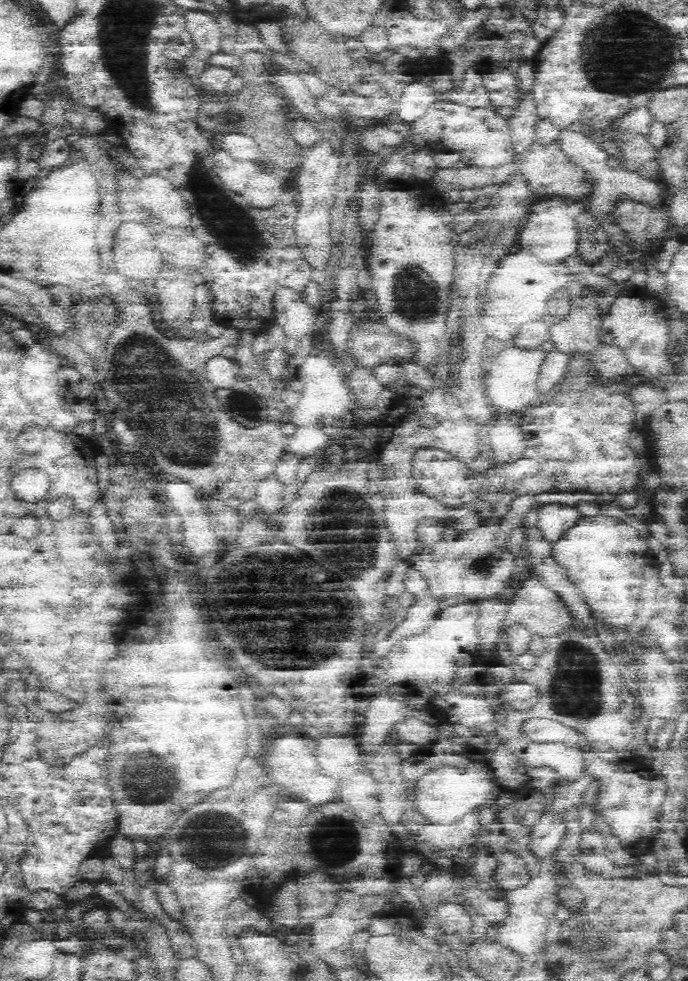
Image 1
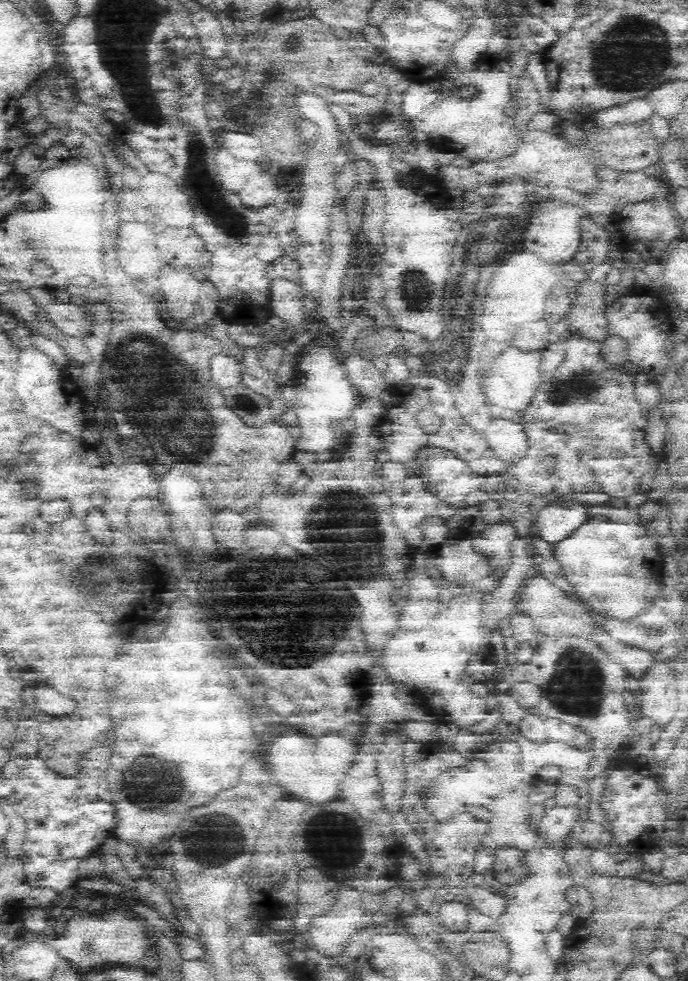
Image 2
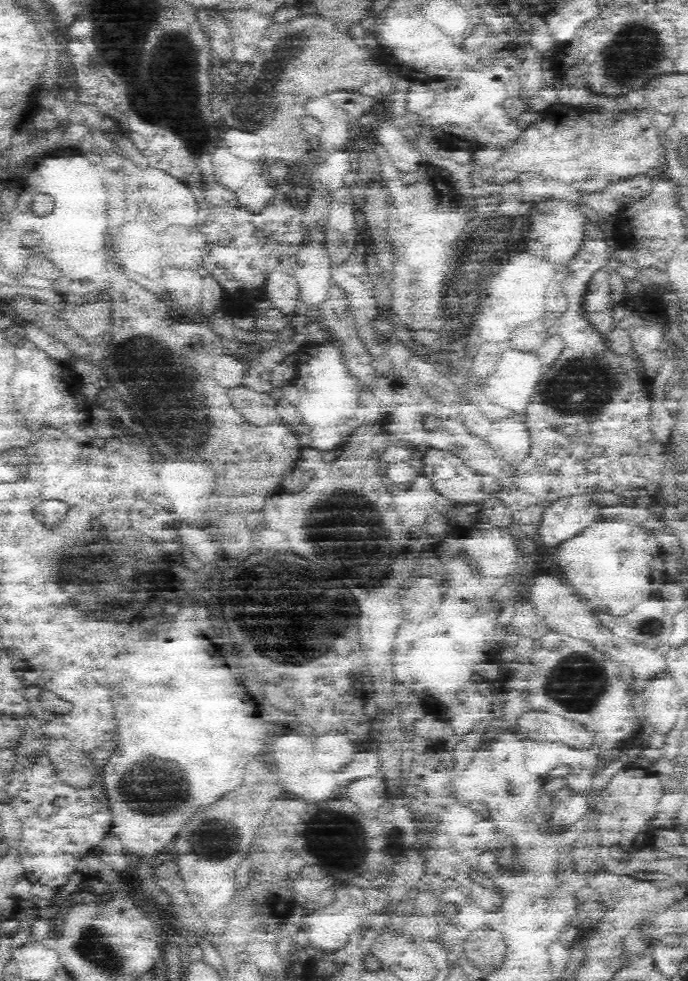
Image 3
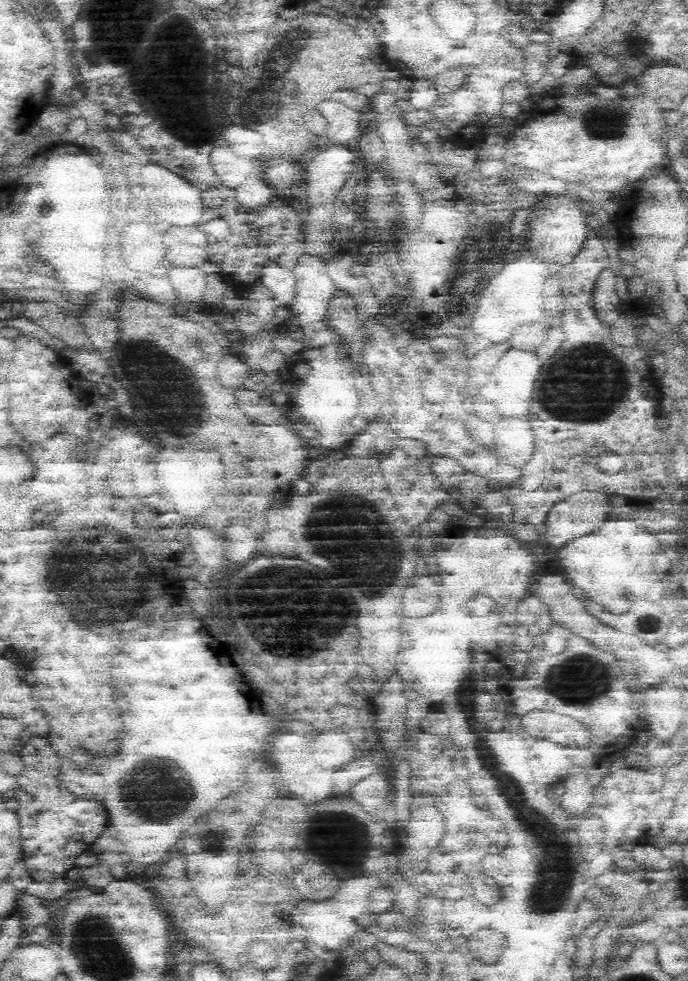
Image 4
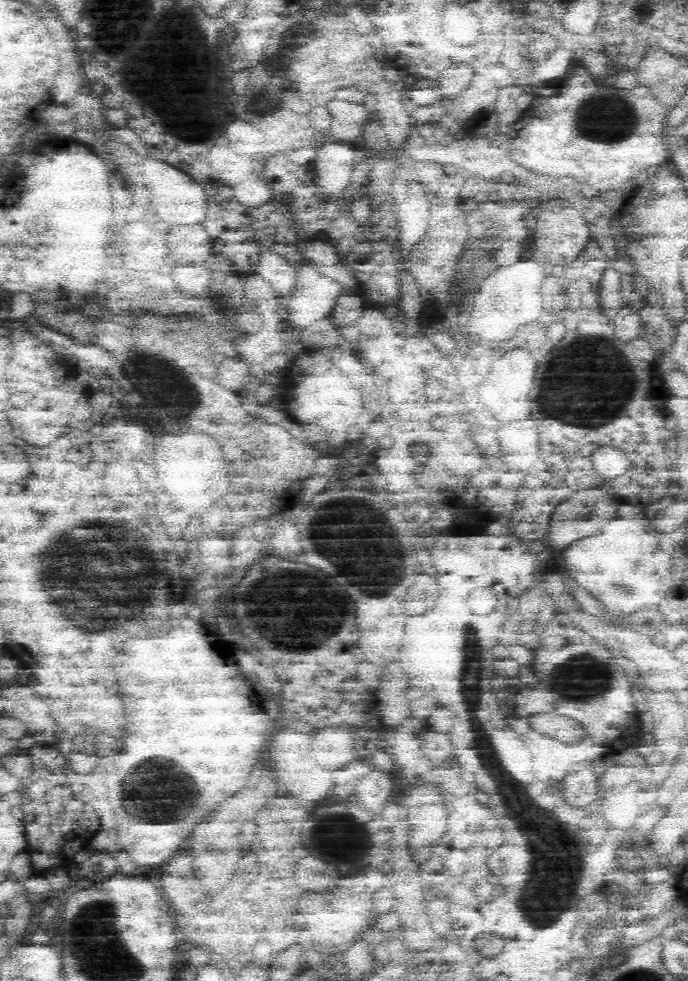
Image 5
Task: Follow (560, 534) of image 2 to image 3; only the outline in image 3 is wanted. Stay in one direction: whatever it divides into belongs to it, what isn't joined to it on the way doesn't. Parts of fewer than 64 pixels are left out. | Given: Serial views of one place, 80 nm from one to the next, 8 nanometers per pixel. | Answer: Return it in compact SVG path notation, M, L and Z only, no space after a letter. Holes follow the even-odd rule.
M592 494L556 500L542 516L538 536L546 546L560 546L600 520L602 504Z

